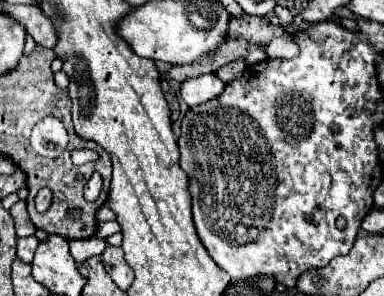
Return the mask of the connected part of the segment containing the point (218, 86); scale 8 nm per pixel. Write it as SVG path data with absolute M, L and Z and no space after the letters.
M214 73L210 75L200 75L198 79L190 79L184 81L180 87L180 97L184 99L184 103L188 107L196 107L202 105L214 97L218 97L224 91L226 83L220 81Z

